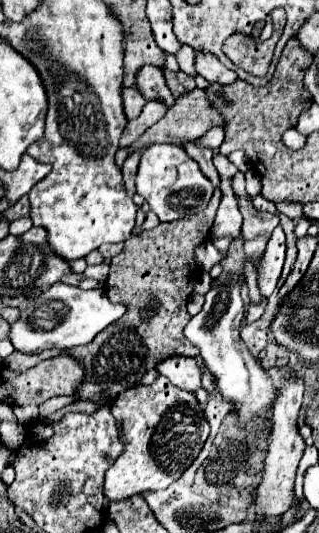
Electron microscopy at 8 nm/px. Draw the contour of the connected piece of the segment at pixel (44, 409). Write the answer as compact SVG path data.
M71 395L71 397L51 397L51 399L47 399L45 403L39 405L39 417L47 417L47 415L51 415L53 411L61 409L63 405L67 405L67 403L71 403L71 401L77 401L77 399L73 399L73 395Z

